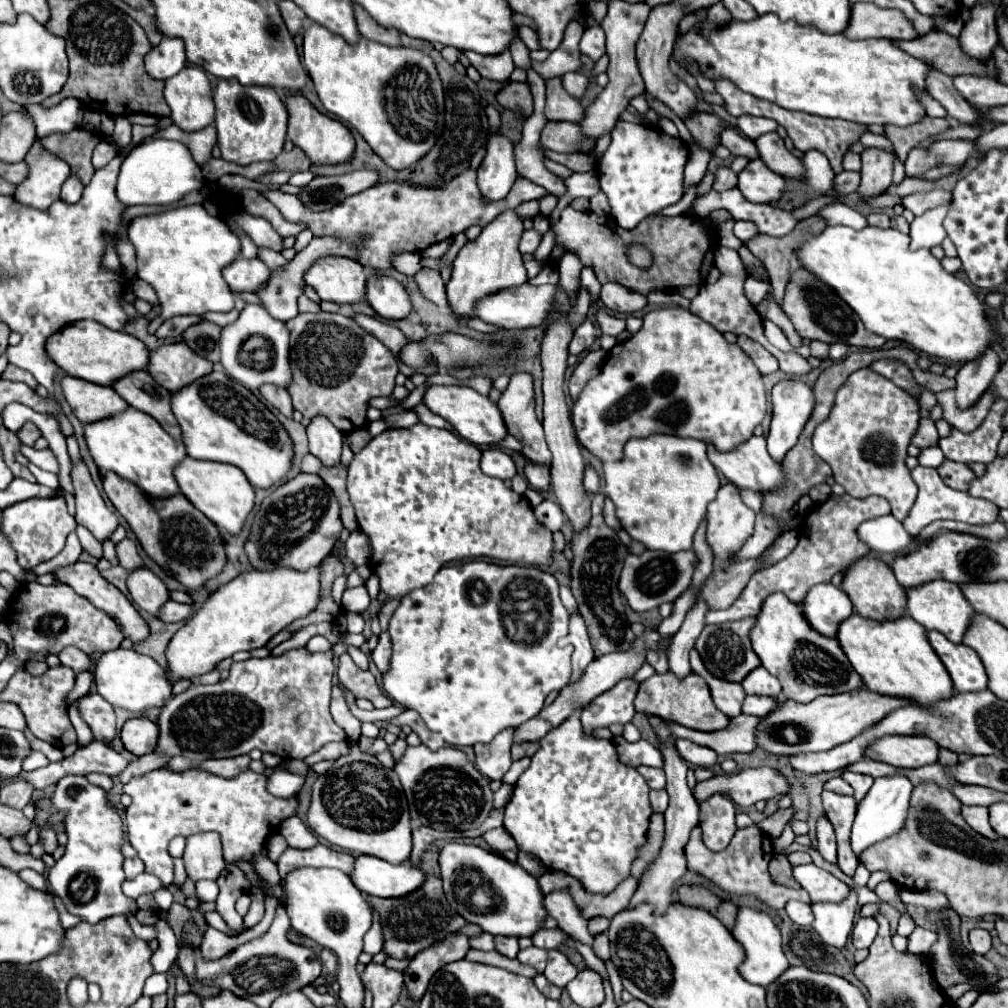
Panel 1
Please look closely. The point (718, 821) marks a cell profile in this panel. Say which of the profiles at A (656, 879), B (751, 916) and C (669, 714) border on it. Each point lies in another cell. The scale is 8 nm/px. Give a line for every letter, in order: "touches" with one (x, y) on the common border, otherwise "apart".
A: touches (699, 814)
B: apart
C: apart

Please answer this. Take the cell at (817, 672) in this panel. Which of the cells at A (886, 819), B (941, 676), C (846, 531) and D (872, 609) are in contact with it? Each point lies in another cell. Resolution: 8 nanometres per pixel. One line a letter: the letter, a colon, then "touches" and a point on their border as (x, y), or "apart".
A: apart
B: touches (849, 662)
C: touches (775, 592)
D: apart

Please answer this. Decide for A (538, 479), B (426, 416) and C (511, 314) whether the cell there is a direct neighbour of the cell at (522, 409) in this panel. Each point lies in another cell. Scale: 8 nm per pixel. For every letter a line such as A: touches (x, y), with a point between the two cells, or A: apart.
A: touches (540, 464)
B: apart
C: apart

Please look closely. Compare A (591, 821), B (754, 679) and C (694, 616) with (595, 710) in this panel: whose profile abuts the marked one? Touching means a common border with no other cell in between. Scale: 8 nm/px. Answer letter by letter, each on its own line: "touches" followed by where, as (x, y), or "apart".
A: touches (582, 723)
B: apart
C: apart

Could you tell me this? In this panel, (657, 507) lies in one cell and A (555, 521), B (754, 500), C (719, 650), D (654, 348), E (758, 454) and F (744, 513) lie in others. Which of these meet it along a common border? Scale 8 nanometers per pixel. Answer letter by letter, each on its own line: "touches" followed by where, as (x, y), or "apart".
A: apart
B: apart
C: apart
D: touches (652, 435)
E: touches (711, 462)
F: touches (712, 500)

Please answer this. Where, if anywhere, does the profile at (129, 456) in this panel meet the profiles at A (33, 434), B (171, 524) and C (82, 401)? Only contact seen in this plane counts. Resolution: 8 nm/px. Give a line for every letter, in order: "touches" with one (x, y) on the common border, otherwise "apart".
A: apart
B: touches (139, 486)
C: touches (106, 417)

